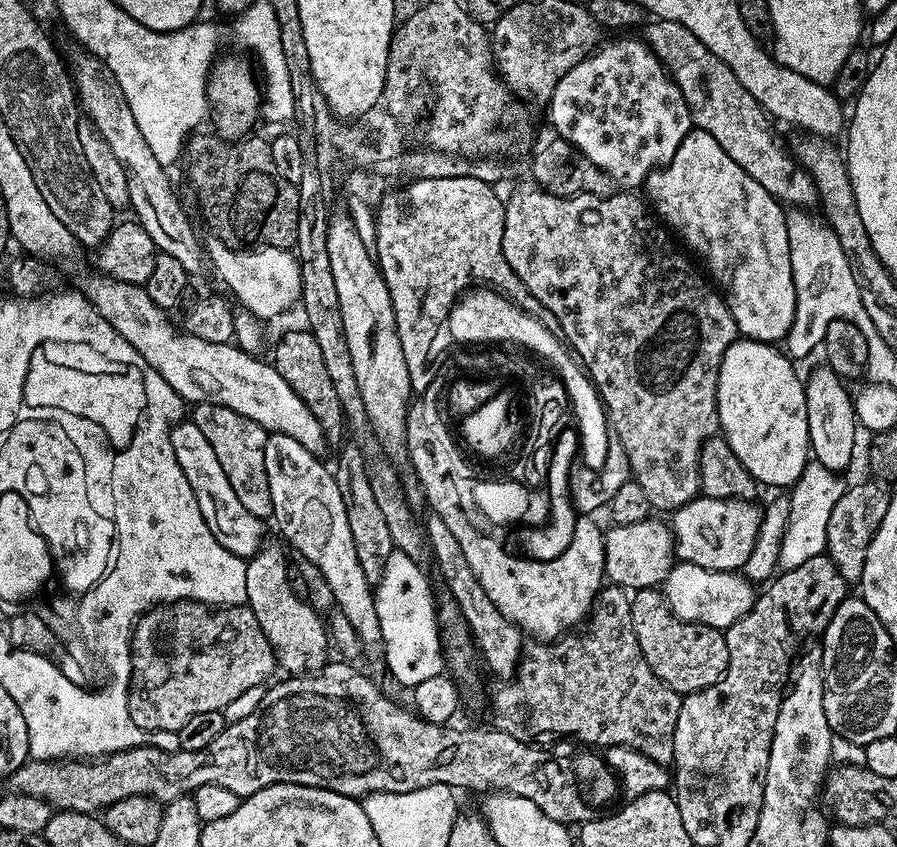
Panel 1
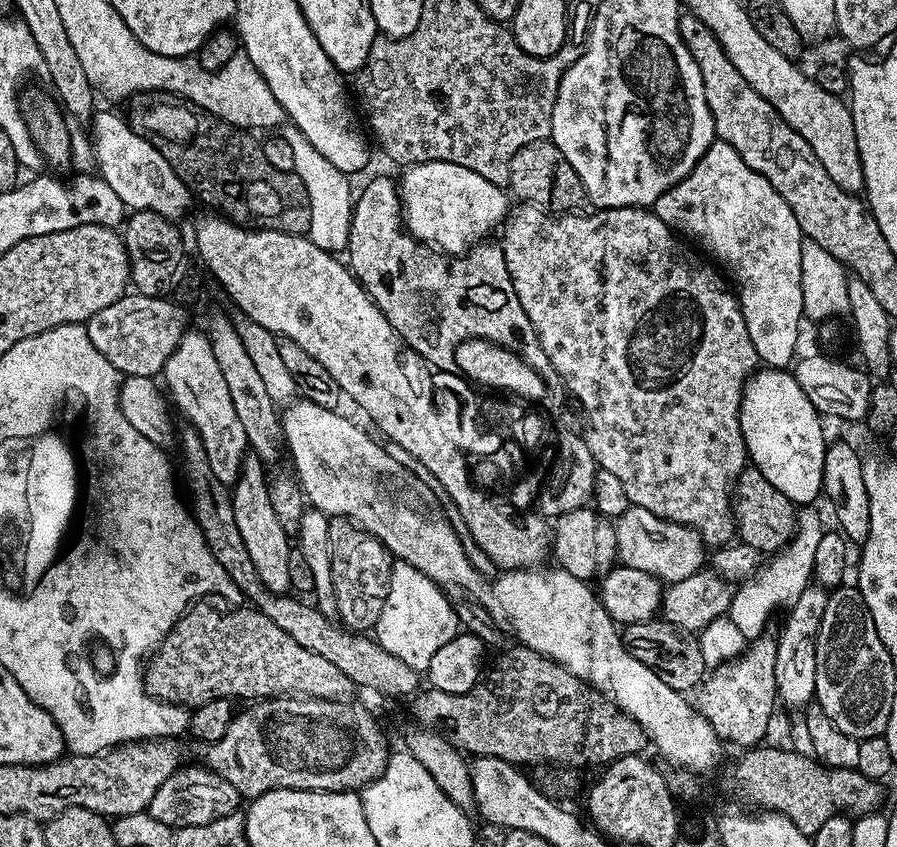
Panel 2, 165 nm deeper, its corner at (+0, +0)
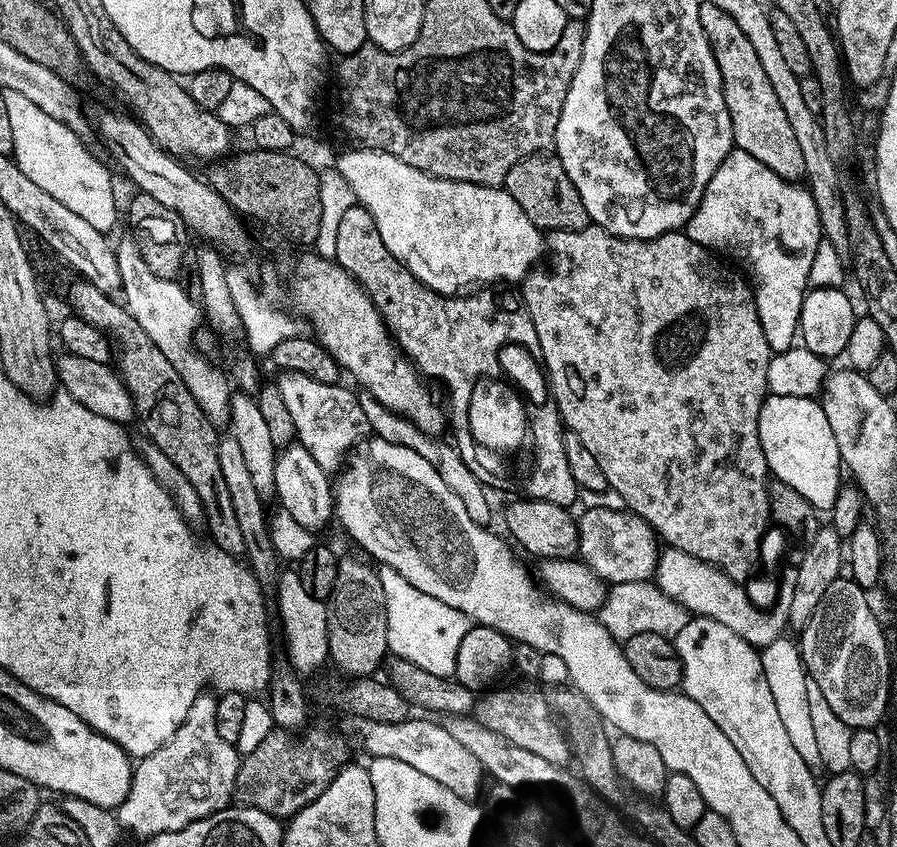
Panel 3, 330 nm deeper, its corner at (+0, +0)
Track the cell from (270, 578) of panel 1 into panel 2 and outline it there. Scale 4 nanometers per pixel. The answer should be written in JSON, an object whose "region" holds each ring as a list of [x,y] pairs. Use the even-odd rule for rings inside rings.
{"region":[[[255,454],[244,457],[240,468],[240,477],[231,489],[234,502],[234,519],[238,521],[238,530],[242,533],[242,542],[246,542],[246,551],[254,562],[254,570],[258,570],[258,578],[272,592],[287,593],[290,589],[290,538],[282,530],[282,522],[278,522],[278,514],[274,514],[274,506],[270,506],[270,490],[266,465]]]}

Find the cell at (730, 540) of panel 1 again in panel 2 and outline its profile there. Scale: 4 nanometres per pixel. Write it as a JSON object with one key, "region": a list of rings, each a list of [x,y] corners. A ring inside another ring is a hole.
{"region":[[[629,506],[621,516],[615,517],[616,554],[625,568],[646,570],[646,574],[657,576],[662,582],[673,584],[690,578],[690,574],[701,571],[706,564],[704,539],[685,524],[670,522],[650,514],[650,510]]]}

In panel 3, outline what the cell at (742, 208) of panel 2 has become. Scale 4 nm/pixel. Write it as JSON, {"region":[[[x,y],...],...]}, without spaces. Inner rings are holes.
{"region":[[[733,147],[722,166],[714,170],[714,178],[710,178],[694,214],[688,220],[686,231],[691,240],[709,252],[741,264],[739,267],[746,273],[756,297],[762,334],[766,334],[766,342],[773,353],[793,347],[798,340],[800,307],[810,288],[810,266],[814,263],[814,253],[818,251],[822,239],[818,208],[809,189],[803,183],[783,180],[774,174],[774,170],[770,170],[770,166],[762,166],[754,154],[746,154],[742,149]]]}

